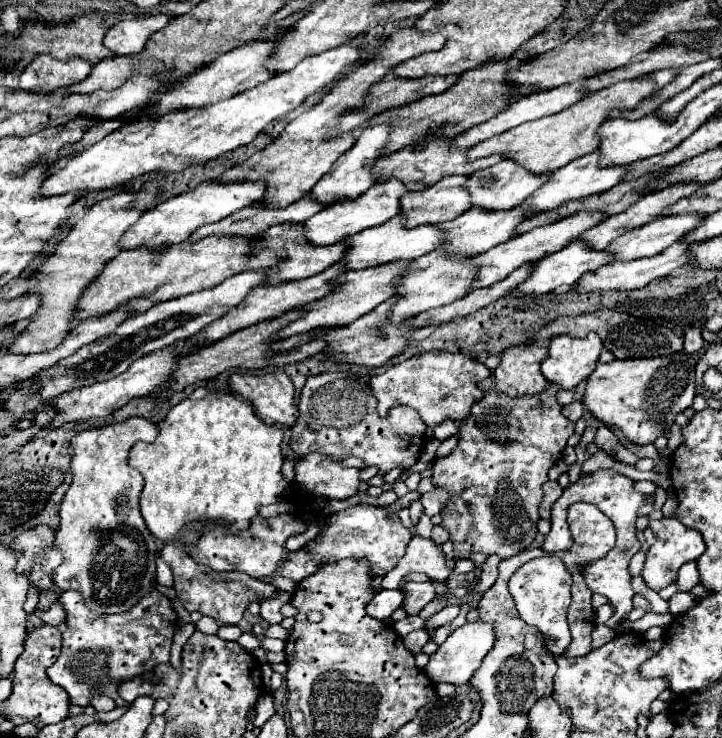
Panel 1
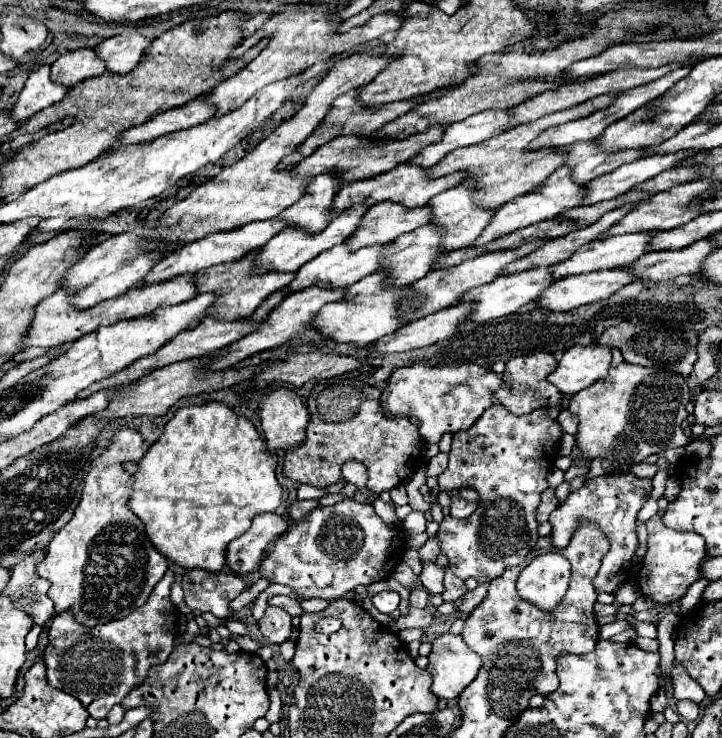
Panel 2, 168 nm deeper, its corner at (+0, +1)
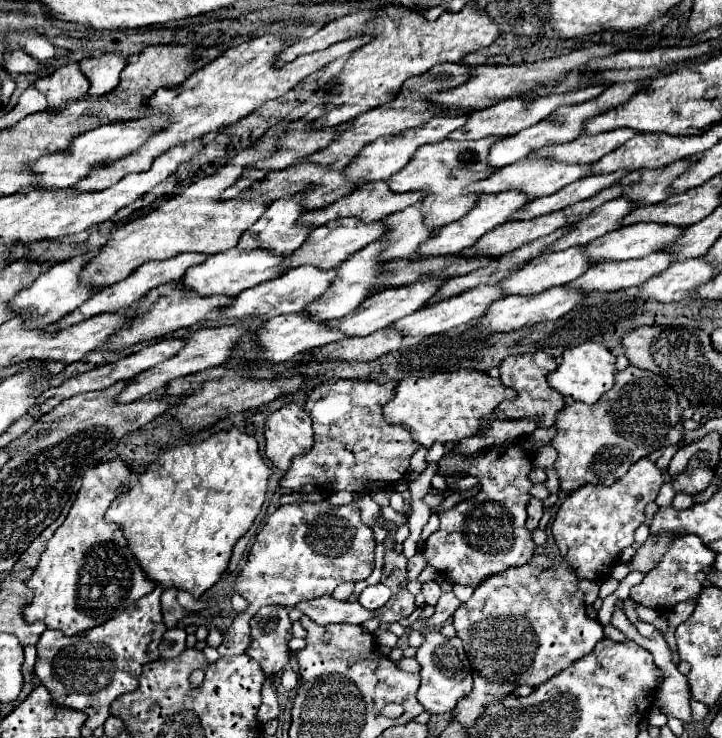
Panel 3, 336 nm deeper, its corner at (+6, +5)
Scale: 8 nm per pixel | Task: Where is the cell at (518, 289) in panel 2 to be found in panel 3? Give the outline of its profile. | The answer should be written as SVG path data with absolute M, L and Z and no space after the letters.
M479 285L471 291L465 291L461 295L455 295L455 297L449 297L441 303L435 303L431 307L423 307L399 321L395 321L395 325L391 325L389 329L395 329L397 333L401 333L403 337L427 337L427 335L437 335L437 333L443 333L443 331L449 331L449 329L455 329L455 327L471 327L475 325L475 321L485 313L485 309L493 303L493 301L499 301L503 295L501 295L501 289L495 287L495 285Z

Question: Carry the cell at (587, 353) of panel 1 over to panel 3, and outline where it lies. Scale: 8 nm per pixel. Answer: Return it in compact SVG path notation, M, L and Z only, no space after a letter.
M583 343L579 347L573 347L569 349L565 355L563 355L563 363L557 367L557 371L553 371L547 379L549 379L549 385L555 387L563 397L571 397L575 401L583 401L583 403L595 403L599 401L599 397L609 391L613 387L613 377L615 377L615 355L599 345L599 343Z

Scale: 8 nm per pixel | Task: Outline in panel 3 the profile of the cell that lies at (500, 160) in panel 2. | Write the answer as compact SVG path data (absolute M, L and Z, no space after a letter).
M487 137L487 139L477 139L477 141L439 141L439 143L431 143L431 145L423 145L415 151L415 157L411 157L411 161L399 171L395 173L395 177L387 179L389 189L393 189L395 193L405 193L405 191L425 191L425 199L421 201L421 209L423 209L423 217L427 217L427 225L431 225L431 229L439 229L445 227L457 219L461 219L471 205L477 203L475 195L461 195L461 191L487 177L487 173L495 171L487 165L487 155L489 155L489 147L499 141L497 137Z

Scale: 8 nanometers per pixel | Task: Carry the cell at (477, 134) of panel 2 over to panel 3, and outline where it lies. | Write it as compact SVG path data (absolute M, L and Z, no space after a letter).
M453 115L453 117L433 117L431 121L427 121L427 125L419 125L415 129L407 129L407 133L399 133L395 137L379 137L379 141L373 141L371 145L365 145L357 155L355 161L345 167L343 173L347 173L347 177L351 177L351 181L359 181L359 185L367 183L367 181L387 181L391 175L395 175L397 171L401 171L409 161L411 155L417 151L417 147L425 145L425 143L437 143L447 139L449 133L453 133L455 129L463 127L467 121L467 115Z

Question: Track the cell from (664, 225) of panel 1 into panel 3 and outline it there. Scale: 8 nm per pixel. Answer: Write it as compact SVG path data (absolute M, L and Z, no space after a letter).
M571 247L571 249L565 249L565 251L543 253L543 255L535 257L533 261L529 261L527 265L523 265L523 269L519 269L519 273L511 273L511 277L505 277L497 285L503 289L505 297L507 295L525 295L527 297L527 295L543 293L543 291L547 291L551 287L567 285L575 277L581 277L589 267L591 267L591 263L583 255L583 247Z

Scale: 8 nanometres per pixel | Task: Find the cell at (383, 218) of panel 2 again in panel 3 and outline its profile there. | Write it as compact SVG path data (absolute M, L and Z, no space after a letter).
M355 217L331 221L323 227L311 229L311 237L307 237L307 241L295 253L289 255L291 261L287 261L287 265L291 265L291 269L295 269L299 265L319 265L319 269L333 269L333 267L341 265L351 253L363 249L363 245L369 245L371 241L377 241L379 237L383 237L383 233L385 233L385 227L381 221L363 223Z

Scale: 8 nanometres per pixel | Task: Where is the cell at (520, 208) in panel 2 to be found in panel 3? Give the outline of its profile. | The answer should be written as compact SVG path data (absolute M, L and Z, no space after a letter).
M507 191L507 193L499 193L499 195L479 195L477 205L469 213L465 213L459 221L437 229L435 231L435 237L431 241L427 241L427 245L423 245L423 249L419 249L419 253L415 253L415 257L411 257L411 261L421 261L425 257L439 257L439 255L455 255L455 253L461 253L463 249L475 245L477 239L481 235L485 235L487 231L503 225L525 203L529 203L529 199L523 193L519 193L519 191Z

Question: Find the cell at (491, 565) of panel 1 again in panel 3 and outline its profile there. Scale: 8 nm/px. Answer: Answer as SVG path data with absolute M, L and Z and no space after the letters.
M449 591L449 593L443 593L437 607L435 607L435 613L427 619L425 627L441 627L449 617L453 617L455 609L461 605L461 601Z

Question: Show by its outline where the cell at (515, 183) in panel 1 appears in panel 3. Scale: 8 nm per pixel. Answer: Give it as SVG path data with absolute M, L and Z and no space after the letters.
M417 205L389 215L387 225L391 225L391 233L383 235L383 237L391 237L391 249L383 253L387 261L409 259L417 251L417 247L433 233L423 225L423 215L419 213Z

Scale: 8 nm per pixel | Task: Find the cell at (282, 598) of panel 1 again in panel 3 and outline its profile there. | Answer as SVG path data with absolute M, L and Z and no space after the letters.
M261 607L251 619L251 643L247 655L253 657L267 675L281 673L289 663L291 619L285 607Z

